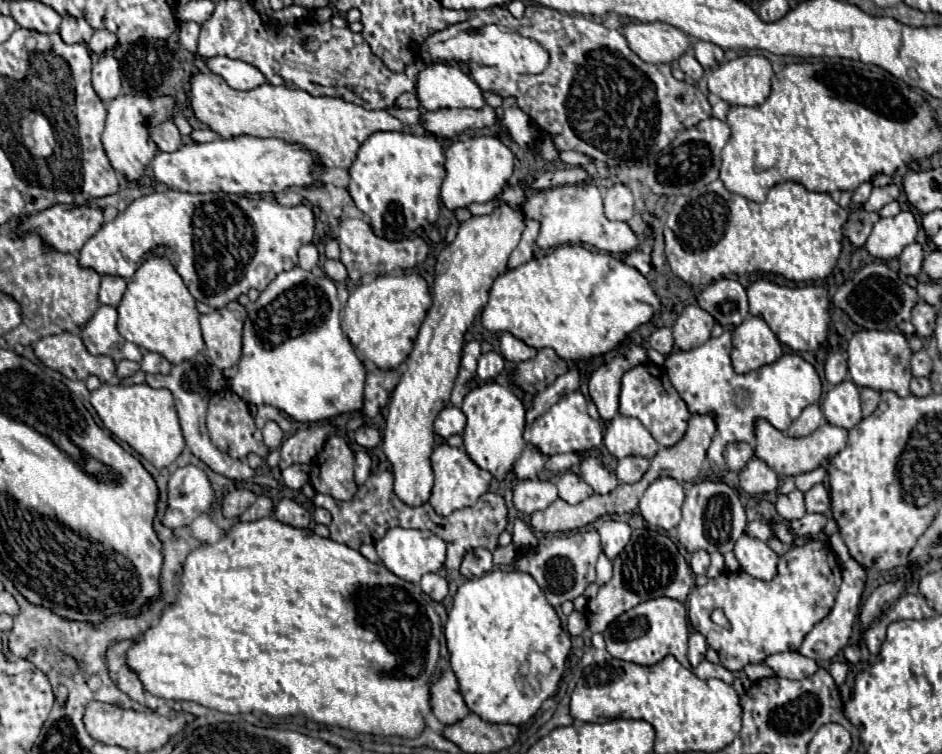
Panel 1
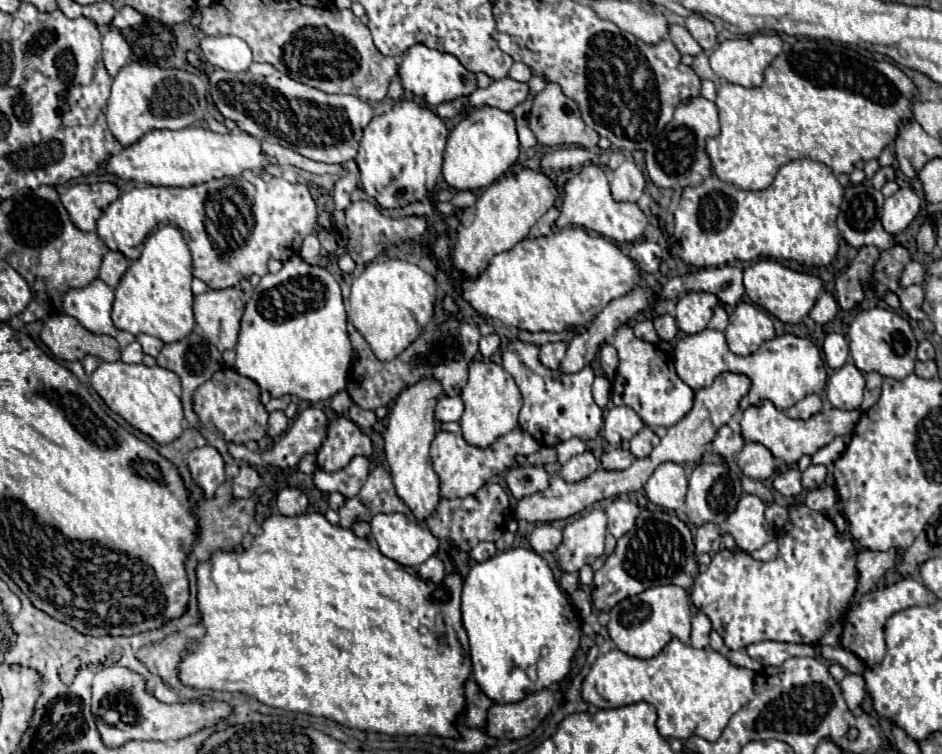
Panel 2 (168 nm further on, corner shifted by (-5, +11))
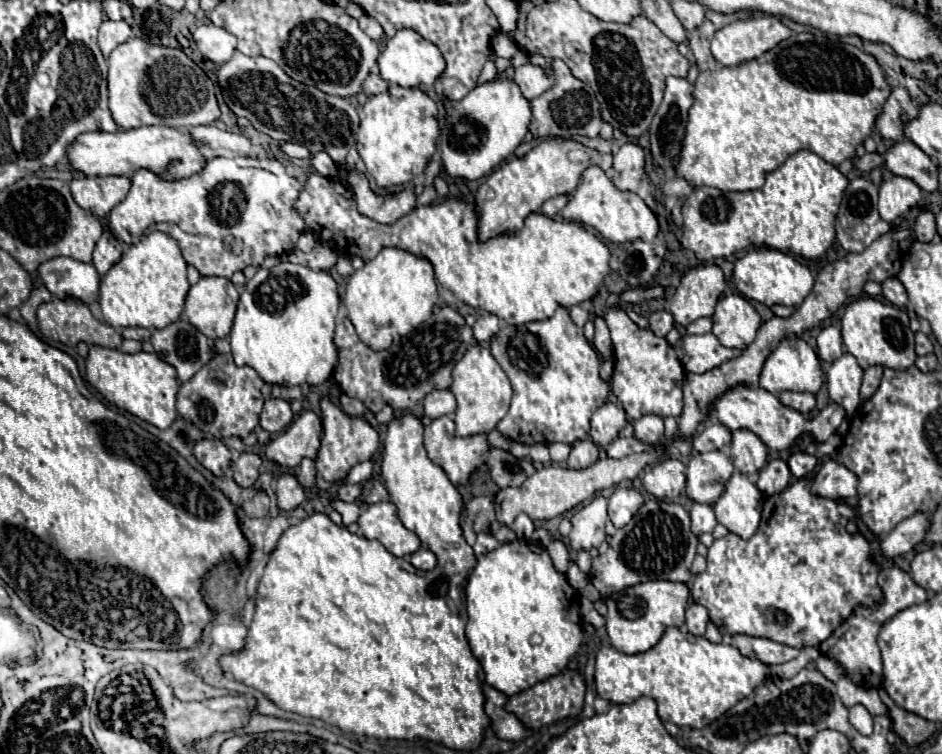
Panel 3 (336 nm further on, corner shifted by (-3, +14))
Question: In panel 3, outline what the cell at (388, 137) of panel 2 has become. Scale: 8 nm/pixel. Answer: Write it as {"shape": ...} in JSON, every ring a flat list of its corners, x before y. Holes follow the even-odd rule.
{"shape":[[390,86,384,94,368,98,356,134,356,150,380,188,402,186,412,182,416,174,424,174,440,134,436,114,436,102,418,88]]}

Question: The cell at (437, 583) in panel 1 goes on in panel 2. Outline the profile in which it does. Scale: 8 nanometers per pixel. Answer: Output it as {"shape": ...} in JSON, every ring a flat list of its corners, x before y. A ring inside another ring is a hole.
{"shape":[[434,555,434,557,430,557,428,561,424,561,422,565,420,565,420,569,418,569,418,575,422,577,422,579,426,579,426,581,432,581,432,583,440,583,442,579,444,579,444,563]]}

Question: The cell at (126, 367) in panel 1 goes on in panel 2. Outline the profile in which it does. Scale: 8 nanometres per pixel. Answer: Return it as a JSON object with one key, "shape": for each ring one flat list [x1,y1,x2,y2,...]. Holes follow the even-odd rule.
{"shape":[[132,341,126,349,122,349,122,361,124,363,140,363,144,357,142,353,142,347,138,341]]}

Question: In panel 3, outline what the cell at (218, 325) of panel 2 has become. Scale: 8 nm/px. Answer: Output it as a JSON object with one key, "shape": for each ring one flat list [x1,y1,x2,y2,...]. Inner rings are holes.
{"shape":[[202,276,186,296,184,314,208,338,226,338,232,330,238,298,240,294,228,278]]}

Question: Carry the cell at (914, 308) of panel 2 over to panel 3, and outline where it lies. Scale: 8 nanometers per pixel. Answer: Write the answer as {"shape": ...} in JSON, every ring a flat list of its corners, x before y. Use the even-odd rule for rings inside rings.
{"shape":[[888,278,886,282,882,282,882,292,884,292,884,298,888,302,892,302,894,306,898,306,898,308,908,304,906,288,902,286,902,282,898,278]]}

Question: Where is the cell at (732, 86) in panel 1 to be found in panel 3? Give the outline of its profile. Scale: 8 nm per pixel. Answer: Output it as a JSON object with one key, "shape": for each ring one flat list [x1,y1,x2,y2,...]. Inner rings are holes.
{"shape":[[758,16,758,18,746,18,738,20,734,24,728,24,720,28,714,38,712,38,712,56,716,58,718,64,722,66,740,66,742,62,760,58,766,50,774,48,780,40,786,40,790,36,790,28,786,28,780,18,776,16]]}

